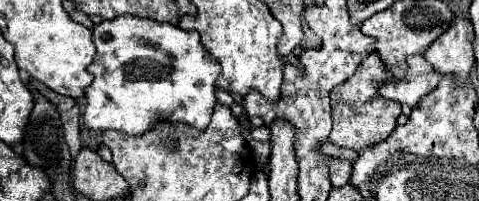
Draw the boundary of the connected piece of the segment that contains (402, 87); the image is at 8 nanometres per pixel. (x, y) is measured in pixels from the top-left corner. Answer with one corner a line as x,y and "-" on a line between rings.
411,55
407,57
407,75
403,79
389,77
383,81
381,95
415,109
419,101
429,95
435,85
439,85
439,81
441,75
431,67
431,63
427,63
423,55

